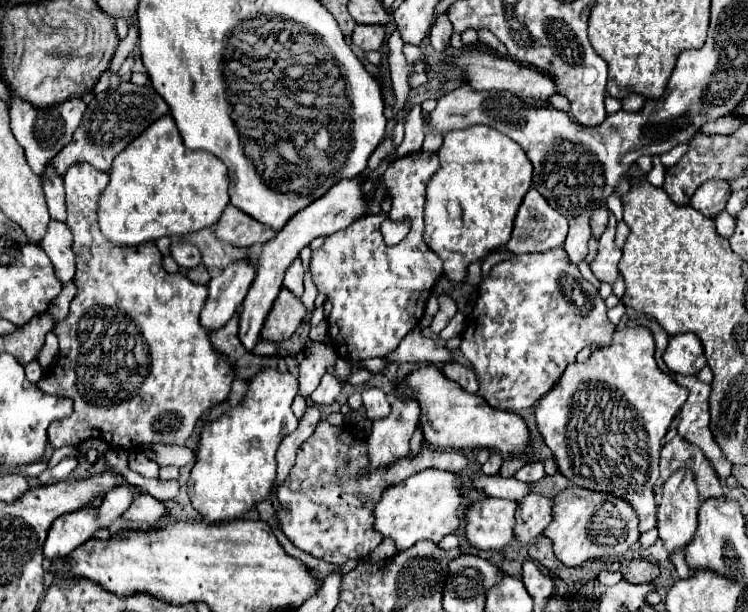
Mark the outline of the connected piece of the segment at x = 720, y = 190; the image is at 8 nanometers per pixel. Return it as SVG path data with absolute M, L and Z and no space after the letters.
M709 180L707 184L703 184L695 196L691 198L691 206L695 210L699 210L703 216L715 218L719 212L725 210L725 204L731 196L731 188L729 182L725 180Z

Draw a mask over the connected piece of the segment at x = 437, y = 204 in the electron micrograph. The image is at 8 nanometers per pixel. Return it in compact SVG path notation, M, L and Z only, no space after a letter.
M471 126L465 130L451 130L445 136L443 146L437 152L441 160L439 172L431 178L427 186L425 200L425 244L443 260L443 274L449 282L461 284L467 276L467 268L471 262L481 262L493 250L505 246L513 232L515 214L531 188L531 162L523 148L515 144L509 136L495 132L495 128L487 126Z

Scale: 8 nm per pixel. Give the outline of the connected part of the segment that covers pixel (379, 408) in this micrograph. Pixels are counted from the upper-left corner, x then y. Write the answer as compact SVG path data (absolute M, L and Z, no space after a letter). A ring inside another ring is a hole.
M367 388L367 390L364 390L362 401L364 407L367 408L367 418L373 420L373 422L389 416L389 412L391 412L391 404L387 402L381 388Z

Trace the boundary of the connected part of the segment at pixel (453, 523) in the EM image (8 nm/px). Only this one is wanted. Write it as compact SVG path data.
M427 468L395 486L389 486L381 494L381 500L375 504L373 528L383 538L391 538L397 550L407 550L419 540L439 542L447 534L455 532L459 528L459 516L465 508L467 502L461 498L461 478L445 470Z

